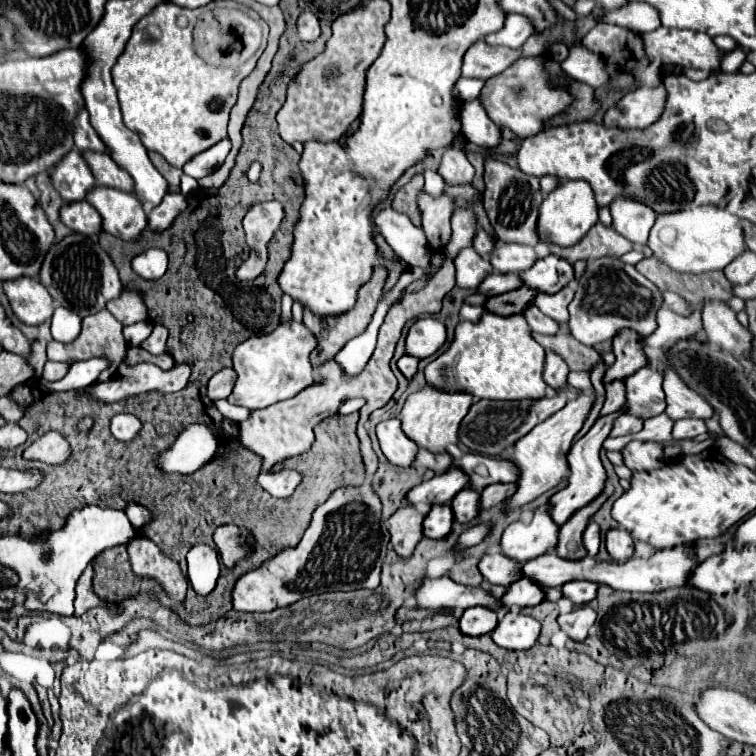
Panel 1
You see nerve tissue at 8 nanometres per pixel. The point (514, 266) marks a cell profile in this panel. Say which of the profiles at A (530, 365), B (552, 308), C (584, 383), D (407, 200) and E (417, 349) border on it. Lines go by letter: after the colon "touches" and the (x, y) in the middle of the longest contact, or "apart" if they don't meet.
A: apart
B: apart
C: apart
D: apart
E: apart

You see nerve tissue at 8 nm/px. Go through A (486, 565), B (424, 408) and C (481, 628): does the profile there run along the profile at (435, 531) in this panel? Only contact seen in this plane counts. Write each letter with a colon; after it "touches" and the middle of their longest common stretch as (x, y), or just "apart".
A: apart
B: apart
C: apart

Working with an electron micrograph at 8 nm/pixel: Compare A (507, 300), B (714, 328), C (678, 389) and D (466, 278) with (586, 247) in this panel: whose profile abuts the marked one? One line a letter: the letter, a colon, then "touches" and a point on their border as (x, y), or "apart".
A: apart
B: apart
C: apart
D: apart

